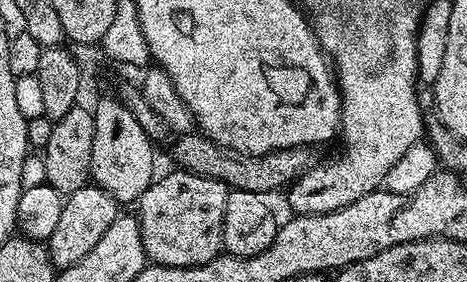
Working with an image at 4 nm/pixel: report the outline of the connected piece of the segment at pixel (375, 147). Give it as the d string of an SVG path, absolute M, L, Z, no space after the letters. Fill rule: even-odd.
M413 52L394 57L382 73L366 73L366 97L343 97L340 135L346 139L346 150L323 169L311 167L289 186L290 205L298 215L331 213L383 184L392 165L410 147L421 142L422 108L420 101L410 101L410 77L416 73Z

